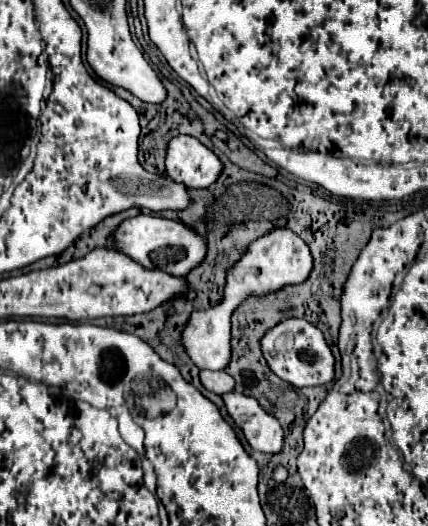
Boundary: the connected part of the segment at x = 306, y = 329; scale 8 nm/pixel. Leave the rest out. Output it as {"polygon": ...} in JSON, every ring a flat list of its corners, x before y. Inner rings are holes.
{"polygon":[[287,319,279,323,277,329,267,331,263,337,263,355,277,377,299,389,329,385,335,381,335,357,331,347,327,345,323,333,305,319]]}

